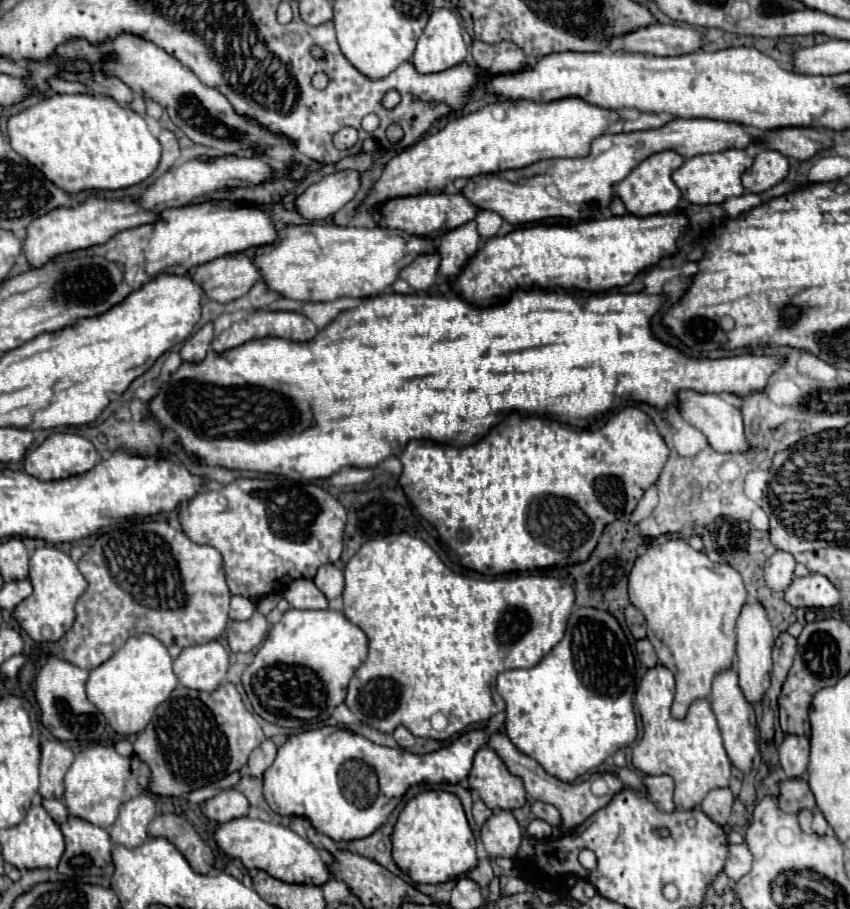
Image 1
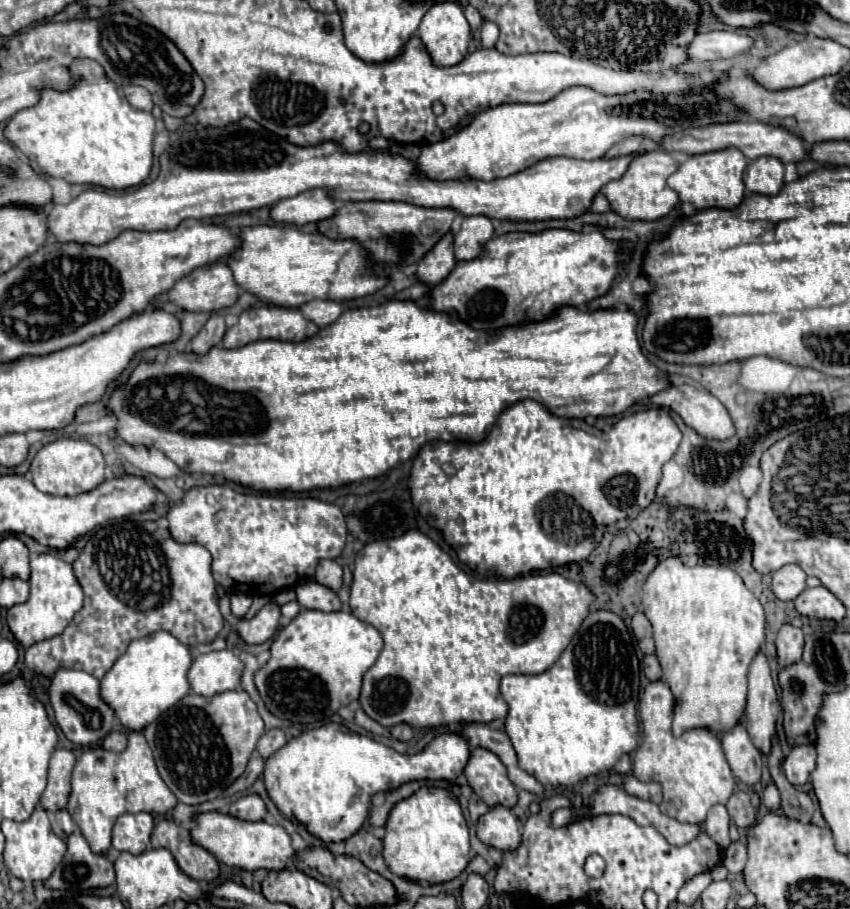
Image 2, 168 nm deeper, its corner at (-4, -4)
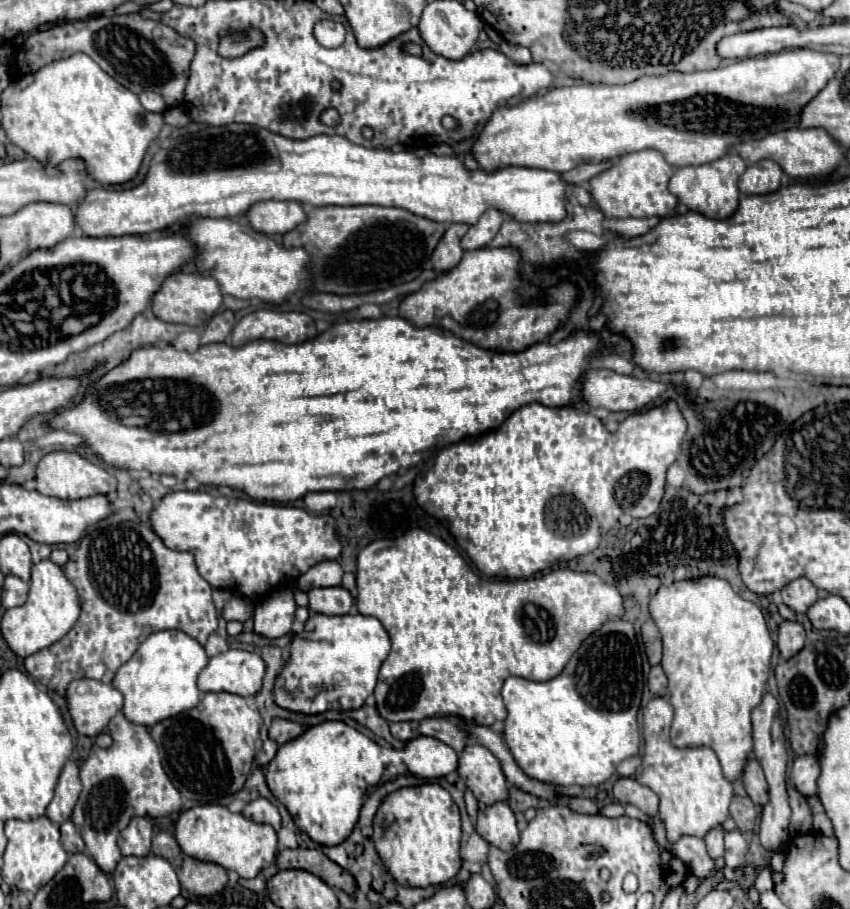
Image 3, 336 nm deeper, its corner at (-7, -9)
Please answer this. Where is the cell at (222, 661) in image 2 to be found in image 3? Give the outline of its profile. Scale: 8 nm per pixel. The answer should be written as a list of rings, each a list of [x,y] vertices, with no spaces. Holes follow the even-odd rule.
[[[227,650],[209,660],[209,664],[199,674],[197,686],[201,692],[231,692],[239,696],[253,696],[257,694],[257,690],[261,690],[263,674],[265,674],[265,664],[257,654],[245,650]]]

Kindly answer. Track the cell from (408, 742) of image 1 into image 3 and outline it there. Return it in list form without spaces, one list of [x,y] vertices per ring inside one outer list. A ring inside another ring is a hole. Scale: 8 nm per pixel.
[[[395,722],[395,724],[391,724],[391,734],[393,734],[393,738],[407,742],[413,738],[413,728],[409,722]]]

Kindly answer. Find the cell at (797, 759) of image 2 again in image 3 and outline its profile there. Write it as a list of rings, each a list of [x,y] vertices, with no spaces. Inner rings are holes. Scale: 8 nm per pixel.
[[[797,756],[791,766],[791,782],[803,796],[813,796],[819,778],[819,760],[815,756]]]

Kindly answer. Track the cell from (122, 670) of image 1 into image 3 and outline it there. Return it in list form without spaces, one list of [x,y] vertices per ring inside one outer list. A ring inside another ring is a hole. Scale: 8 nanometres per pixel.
[[[161,630],[151,634],[133,654],[133,658],[129,662],[125,662],[113,678],[113,686],[123,694],[125,704],[123,704],[123,714],[129,722],[139,724],[139,726],[155,726],[157,722],[171,718],[173,714],[179,714],[183,710],[191,710],[193,706],[197,706],[199,702],[199,690],[197,690],[197,676],[199,672],[205,668],[207,664],[207,654],[205,648],[189,638],[185,632],[181,630]]]

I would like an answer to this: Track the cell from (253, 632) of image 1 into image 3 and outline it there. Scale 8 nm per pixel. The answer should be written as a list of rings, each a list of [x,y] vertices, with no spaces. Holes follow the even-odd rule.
[[[291,586],[277,588],[273,596],[269,594],[261,604],[257,604],[253,630],[255,630],[255,634],[265,636],[265,638],[279,638],[279,636],[285,636],[285,634],[291,630],[293,614],[295,614],[295,600],[293,600],[293,590],[291,590]]]

